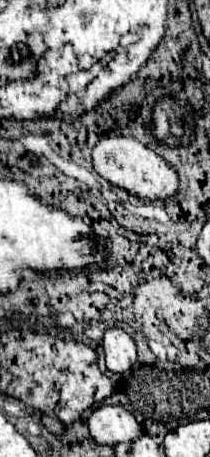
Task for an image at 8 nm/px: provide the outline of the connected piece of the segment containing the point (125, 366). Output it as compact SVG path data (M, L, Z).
M108 328L102 346L110 372L126 372L136 362L136 342L122 328Z

